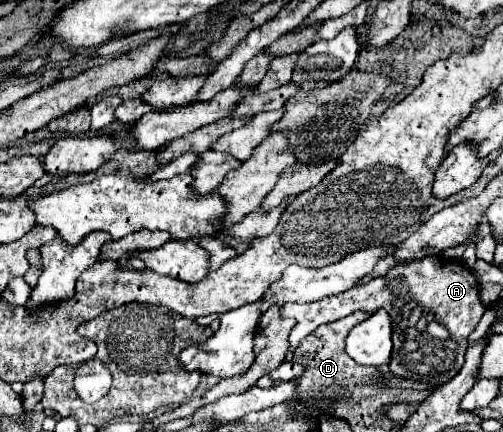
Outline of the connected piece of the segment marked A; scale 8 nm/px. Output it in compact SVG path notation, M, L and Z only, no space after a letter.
M431 256L421 262L395 266L385 276L373 278L365 286L353 286L343 294L321 298L317 302L283 306L281 316L297 320L289 336L285 362L293 360L299 342L317 326L349 316L357 310L375 314L375 310L381 308L391 316L393 326L393 354L389 372L399 378L427 382L431 386L441 386L459 374L465 362L467 338L477 328L485 312L485 306L479 300L479 282L473 272L461 260Z

